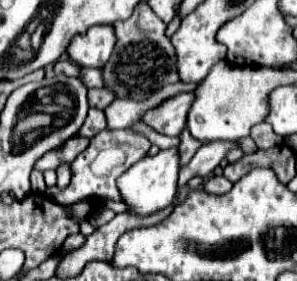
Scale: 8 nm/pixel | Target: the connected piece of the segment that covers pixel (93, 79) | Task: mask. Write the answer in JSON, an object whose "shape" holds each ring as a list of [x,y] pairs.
{"shape":[[[81,69],[79,73],[79,79],[83,81],[83,85],[87,85],[87,89],[95,89],[95,87],[103,87],[103,81],[101,81],[101,73],[99,69]]]}

